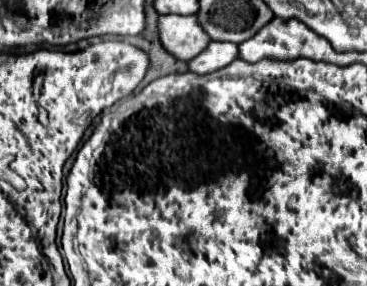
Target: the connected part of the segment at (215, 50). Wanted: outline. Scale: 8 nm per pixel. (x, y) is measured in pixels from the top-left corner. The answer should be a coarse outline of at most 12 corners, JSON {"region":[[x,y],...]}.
{"region":[[211,41],[205,53],[189,61],[199,75],[229,65],[237,57],[235,43]]}

